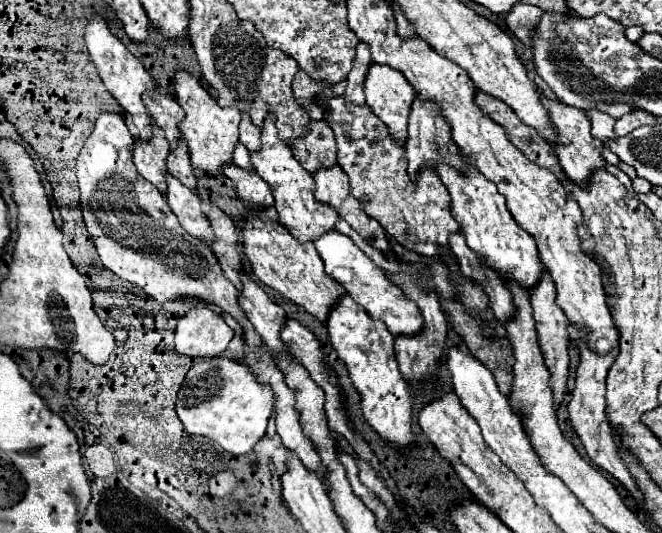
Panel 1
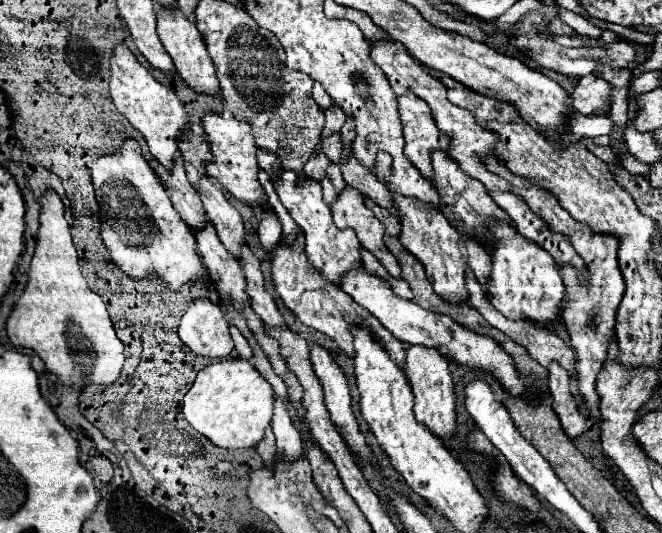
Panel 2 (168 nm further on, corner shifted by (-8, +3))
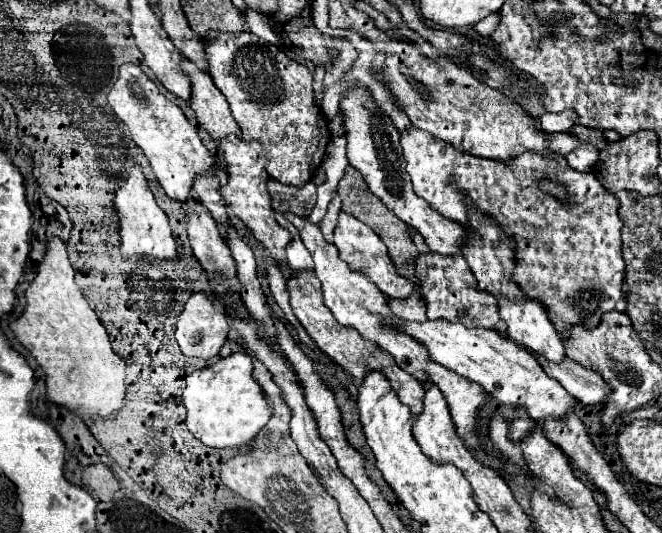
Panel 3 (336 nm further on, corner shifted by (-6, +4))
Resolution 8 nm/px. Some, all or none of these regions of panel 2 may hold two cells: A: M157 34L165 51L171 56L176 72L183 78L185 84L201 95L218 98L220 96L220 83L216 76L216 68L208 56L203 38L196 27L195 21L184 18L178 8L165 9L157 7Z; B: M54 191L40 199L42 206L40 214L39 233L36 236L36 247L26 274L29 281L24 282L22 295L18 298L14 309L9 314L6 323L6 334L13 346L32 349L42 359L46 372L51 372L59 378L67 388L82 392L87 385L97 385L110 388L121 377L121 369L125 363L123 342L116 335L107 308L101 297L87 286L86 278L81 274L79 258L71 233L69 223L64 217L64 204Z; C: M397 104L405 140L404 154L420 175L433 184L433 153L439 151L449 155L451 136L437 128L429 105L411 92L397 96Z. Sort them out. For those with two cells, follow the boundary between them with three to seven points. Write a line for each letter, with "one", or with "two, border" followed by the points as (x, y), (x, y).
A: one
B: one
C: one

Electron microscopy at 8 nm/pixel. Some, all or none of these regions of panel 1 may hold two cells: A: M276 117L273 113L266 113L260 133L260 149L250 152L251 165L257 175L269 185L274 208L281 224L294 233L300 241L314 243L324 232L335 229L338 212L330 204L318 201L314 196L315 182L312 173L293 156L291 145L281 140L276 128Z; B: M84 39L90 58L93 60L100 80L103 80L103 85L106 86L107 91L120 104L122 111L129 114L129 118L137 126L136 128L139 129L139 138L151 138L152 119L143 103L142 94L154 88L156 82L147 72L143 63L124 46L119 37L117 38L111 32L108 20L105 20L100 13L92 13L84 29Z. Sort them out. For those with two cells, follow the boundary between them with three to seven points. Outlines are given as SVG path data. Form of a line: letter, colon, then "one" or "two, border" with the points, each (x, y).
A: one
B: one

